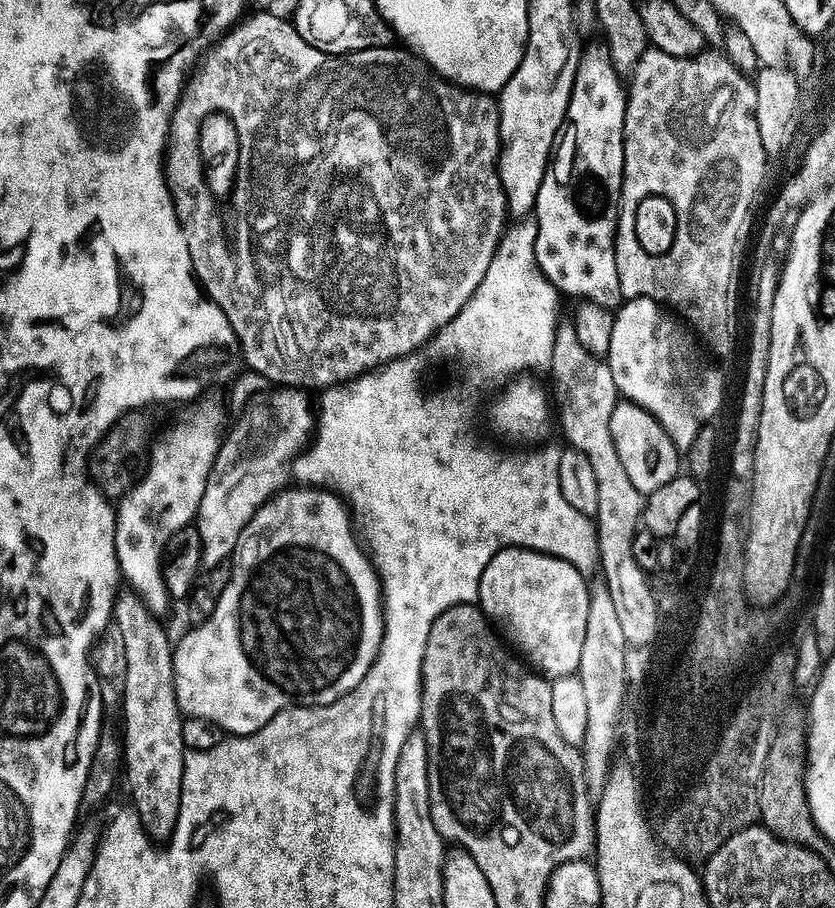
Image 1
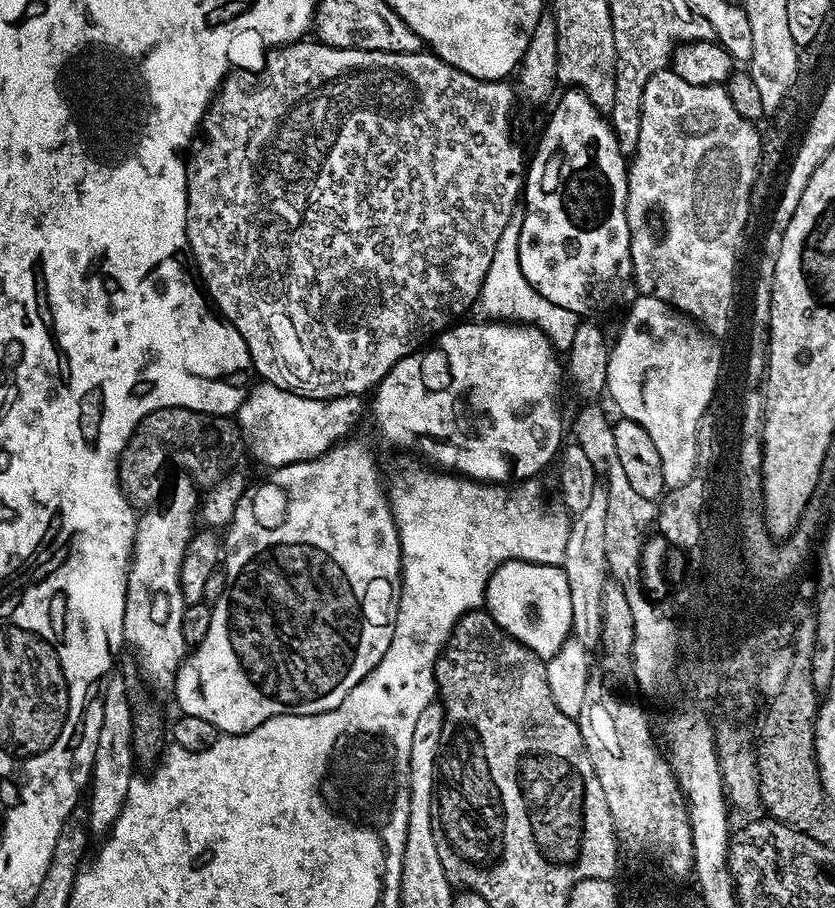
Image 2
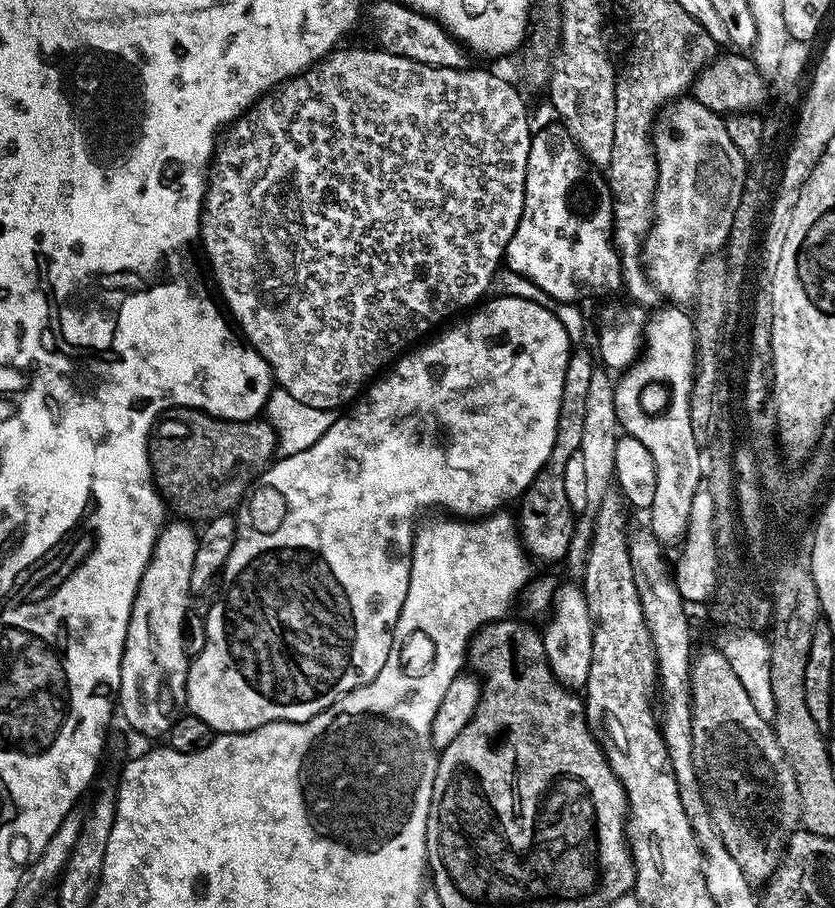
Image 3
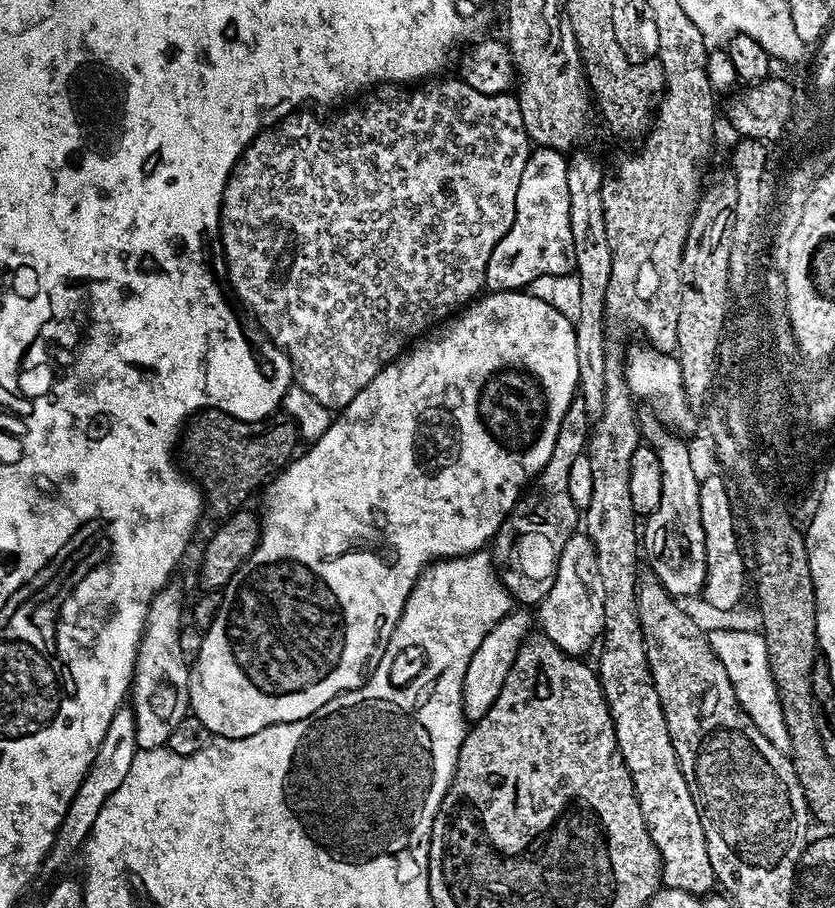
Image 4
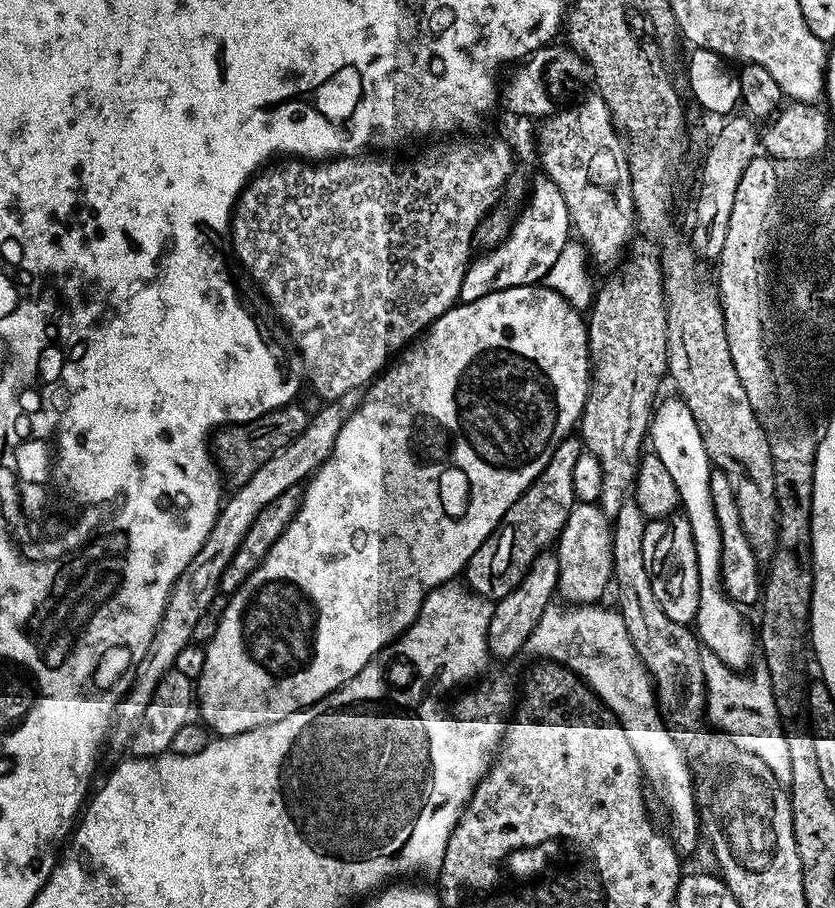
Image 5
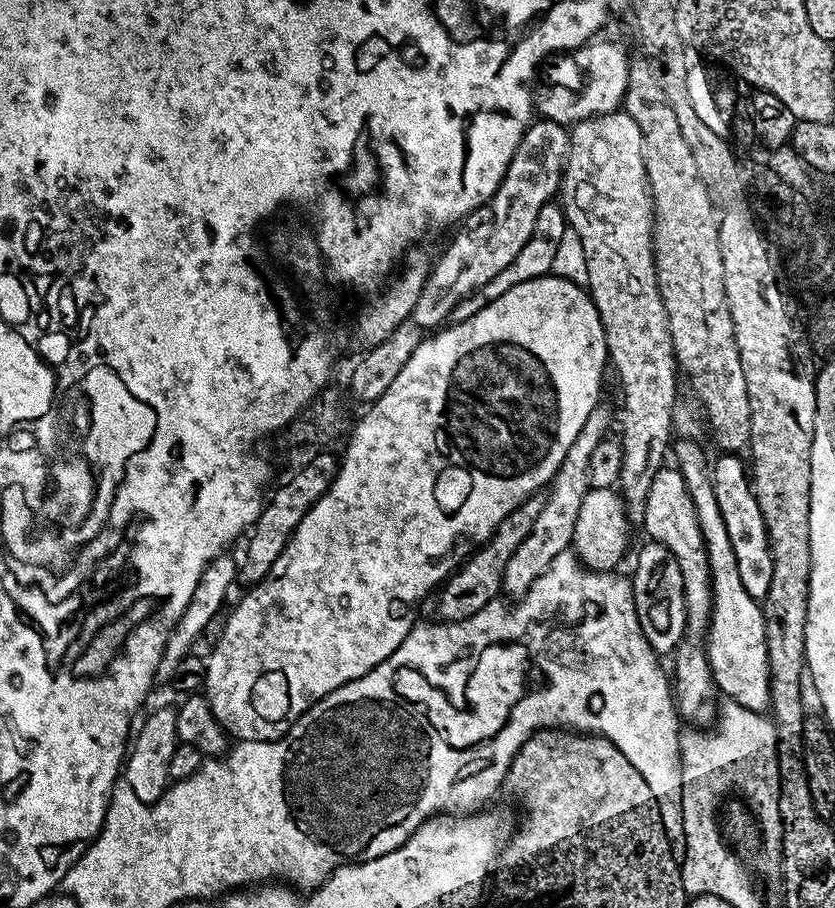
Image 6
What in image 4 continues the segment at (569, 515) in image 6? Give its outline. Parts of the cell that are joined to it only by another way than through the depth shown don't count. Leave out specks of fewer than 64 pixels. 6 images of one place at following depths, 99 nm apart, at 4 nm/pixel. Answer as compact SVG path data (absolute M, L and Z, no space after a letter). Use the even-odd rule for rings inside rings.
M516 610L500 619L489 627L486 638L474 650L474 658L470 658L470 666L466 666L466 678L464 679L464 714L469 721L475 722L485 716L494 706L498 694L502 694L502 686L514 666L514 658L518 654L520 645L528 639L534 620L524 612Z

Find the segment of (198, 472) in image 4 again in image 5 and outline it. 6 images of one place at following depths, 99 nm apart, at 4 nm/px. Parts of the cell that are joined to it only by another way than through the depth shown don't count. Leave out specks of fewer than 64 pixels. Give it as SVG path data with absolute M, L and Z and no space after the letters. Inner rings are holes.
M299 403L287 404L284 408L276 408L265 416L254 418L245 424L226 424L215 429L210 440L210 451L216 467L220 470L223 483L235 490L246 485L250 478L270 458L286 449L308 426L310 414Z

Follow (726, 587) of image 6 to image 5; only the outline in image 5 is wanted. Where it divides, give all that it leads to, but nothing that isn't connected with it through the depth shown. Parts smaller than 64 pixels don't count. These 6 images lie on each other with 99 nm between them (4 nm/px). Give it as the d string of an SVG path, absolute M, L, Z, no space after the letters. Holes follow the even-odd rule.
M679 398L662 400L655 405L647 439L650 441L650 448L652 444L651 451L658 458L662 458L662 466L666 466L670 478L674 478L674 486L680 495L679 507L684 518L690 522L700 579L694 632L701 645L711 655L717 656L727 668L744 670L753 663L751 660L752 648L754 652L754 628L744 621L744 616L740 613L743 612L741 605L734 603L724 593L720 583L722 534L718 530L718 518L714 514L714 502L710 498L710 478L714 465L706 454L698 422L694 422L694 414L690 414L684 401Z

